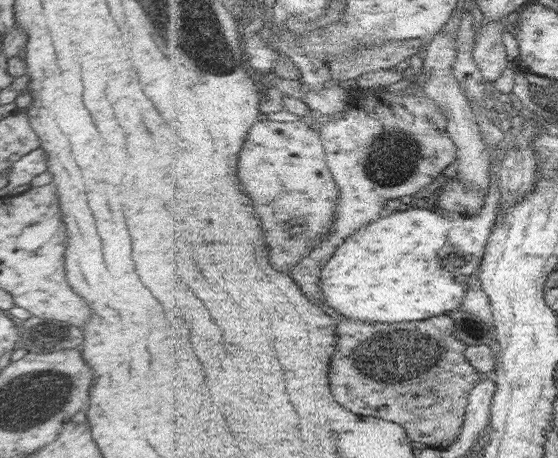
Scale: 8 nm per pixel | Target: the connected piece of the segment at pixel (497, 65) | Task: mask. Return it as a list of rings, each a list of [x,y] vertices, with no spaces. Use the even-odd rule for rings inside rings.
[[[485,19],[480,35],[477,37],[475,59],[480,65],[483,79],[490,84],[498,81],[510,65],[508,51],[504,45],[506,24],[508,24],[506,20],[487,23],[487,19]]]

